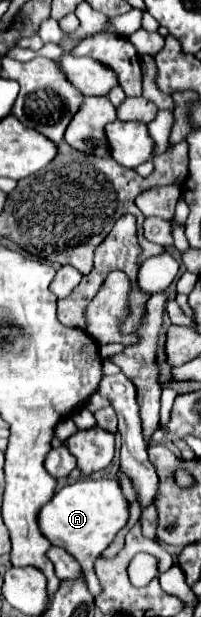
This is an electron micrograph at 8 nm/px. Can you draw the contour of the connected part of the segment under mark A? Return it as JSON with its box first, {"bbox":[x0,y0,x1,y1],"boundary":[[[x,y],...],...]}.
{"bbox":[38,479,128,597],"boundary":[[[80,479],[62,487],[38,513],[38,527],[42,535],[56,547],[66,549],[82,567],[90,593],[98,597],[102,593],[100,581],[94,573],[98,555],[114,541],[116,533],[128,521],[128,503],[122,497],[116,479]]]}

